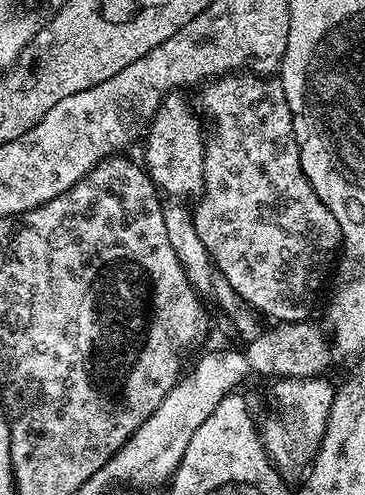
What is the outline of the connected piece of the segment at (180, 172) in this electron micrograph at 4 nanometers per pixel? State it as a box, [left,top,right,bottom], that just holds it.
[144,90,206,202]

